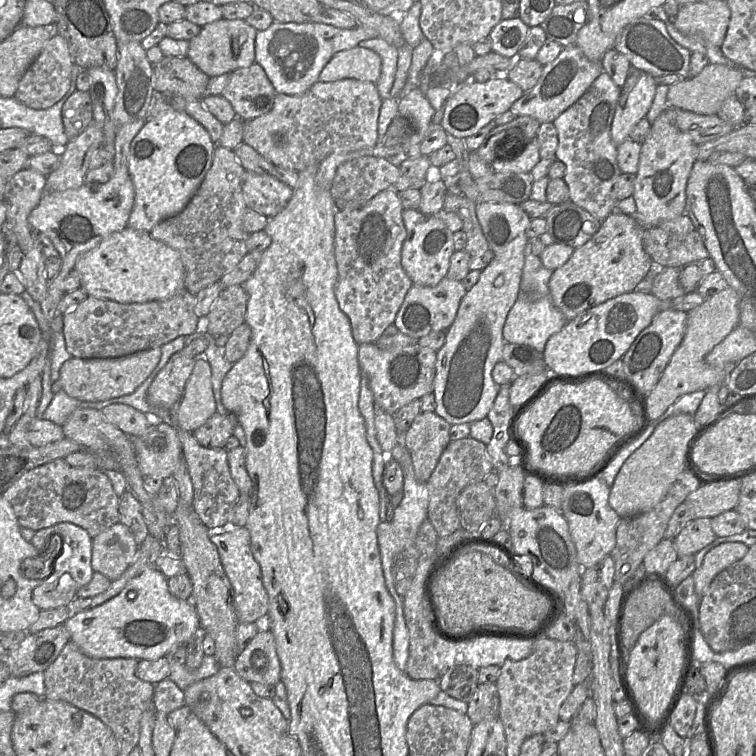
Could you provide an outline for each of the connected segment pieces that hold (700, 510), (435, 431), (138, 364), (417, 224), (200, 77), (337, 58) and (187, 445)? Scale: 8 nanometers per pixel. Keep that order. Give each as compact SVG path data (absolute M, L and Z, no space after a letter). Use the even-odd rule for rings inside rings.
M742 480L715 482L699 486L689 494L689 502L695 518L715 518L723 512L735 509L741 491Z
M421 412L402 435L413 463L415 477L426 482L434 471L441 454L450 443L451 424L433 412Z
M155 347L118 358L83 359L71 357L60 367L59 384L70 397L83 401L103 401L133 393L150 375L161 358L161 347Z
M404 209L402 219L406 238L401 248L401 265L413 284L435 286L446 275L450 257L455 251L453 232L435 215L425 215L419 209Z
M163 56L153 65L151 85L154 91L171 92L201 100L209 77L186 56Z
M356 46L334 54L319 75L320 82L357 79L376 83L381 74L381 57L371 49Z
M179 429L182 455L193 486L193 508L202 522L210 529L230 526L231 511L240 496L239 488L233 480L228 465L227 449L202 446L192 432Z

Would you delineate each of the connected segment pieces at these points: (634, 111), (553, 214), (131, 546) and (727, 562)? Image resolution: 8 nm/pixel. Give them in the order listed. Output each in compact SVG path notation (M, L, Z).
M631 67L616 107L611 137L618 146L630 137L637 123L647 116L656 93L655 78Z
M572 201L554 205L546 220L547 232L556 243L574 249L588 242L599 231L602 223Z
M118 521L92 537L92 569L114 581L133 562L138 548L131 530Z
M727 542L719 544L705 555L703 564L693 573L699 603L716 575L741 560L747 554L748 548L742 542Z

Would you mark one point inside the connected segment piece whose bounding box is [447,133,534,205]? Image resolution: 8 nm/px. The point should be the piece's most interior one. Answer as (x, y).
(515, 188)

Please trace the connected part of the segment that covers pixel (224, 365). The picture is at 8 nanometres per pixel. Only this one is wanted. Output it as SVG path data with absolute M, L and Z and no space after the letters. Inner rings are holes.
M207 331L204 334L207 339L207 347L204 351L205 359L208 360L211 367L211 382L216 402L216 412L221 415L229 413L221 401L221 388L225 375L229 372L233 363L225 359L224 354L219 352L219 347L216 345L216 339Z

